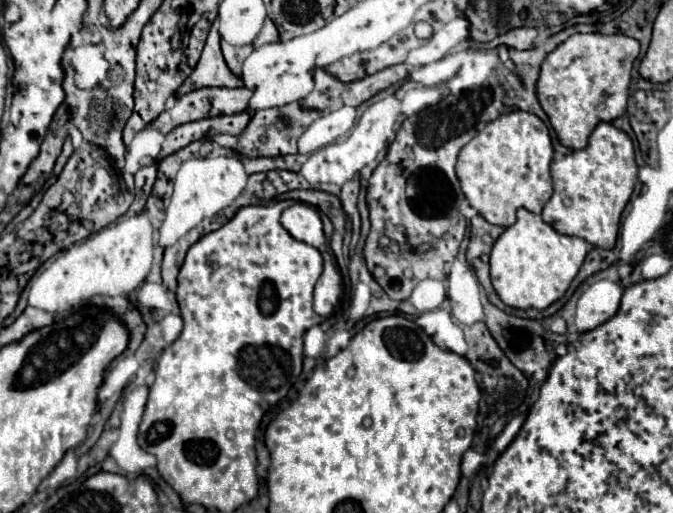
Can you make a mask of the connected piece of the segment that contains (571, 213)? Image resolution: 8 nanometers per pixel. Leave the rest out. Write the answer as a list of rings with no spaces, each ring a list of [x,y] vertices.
[[[600,123],[592,135],[588,137],[588,145],[580,151],[572,151],[558,161],[552,161],[552,187],[554,193],[542,209],[542,219],[552,225],[562,235],[574,235],[588,241],[594,247],[612,249],[618,239],[620,215],[634,191],[638,179],[638,165],[634,161],[634,145],[632,139],[616,129],[612,123]]]

